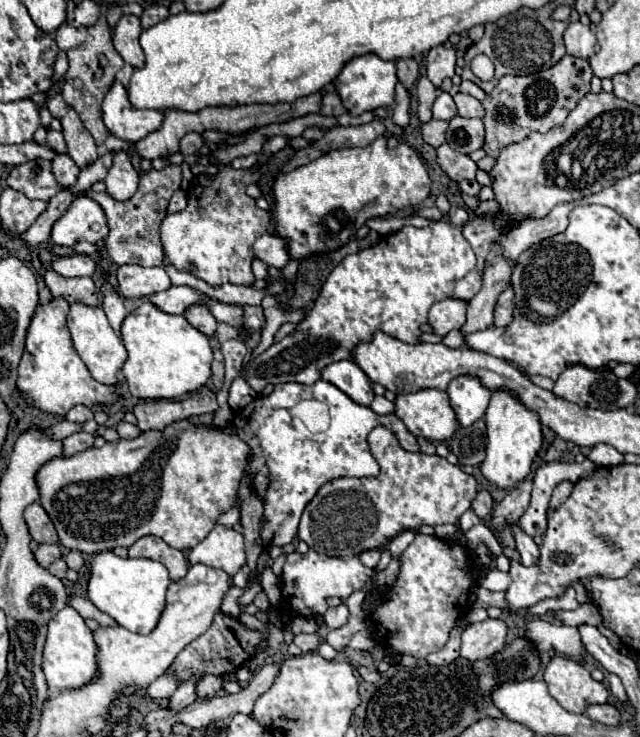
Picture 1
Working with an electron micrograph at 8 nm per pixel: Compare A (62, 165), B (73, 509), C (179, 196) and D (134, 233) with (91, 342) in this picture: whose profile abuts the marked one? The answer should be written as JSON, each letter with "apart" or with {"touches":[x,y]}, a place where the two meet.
{"A":"apart","B":"apart","C":"apart","D":"apart"}

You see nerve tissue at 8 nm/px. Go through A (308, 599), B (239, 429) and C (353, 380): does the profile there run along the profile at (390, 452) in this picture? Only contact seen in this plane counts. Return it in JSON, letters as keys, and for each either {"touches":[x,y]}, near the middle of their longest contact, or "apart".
{"A":{"touches":[333,556]},"B":{"touches":[360,477]},"C":"apart"}

